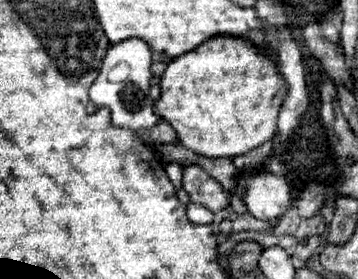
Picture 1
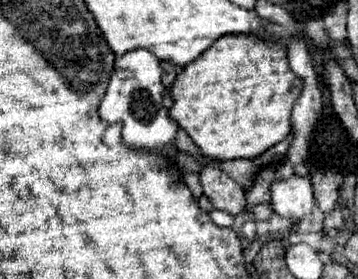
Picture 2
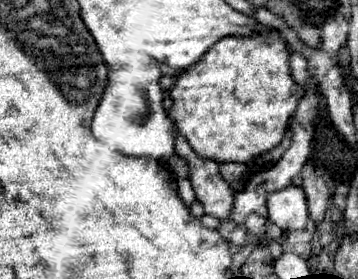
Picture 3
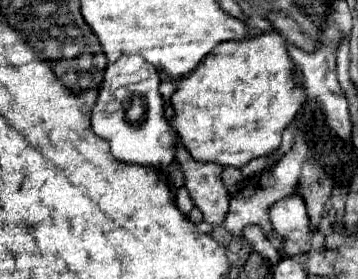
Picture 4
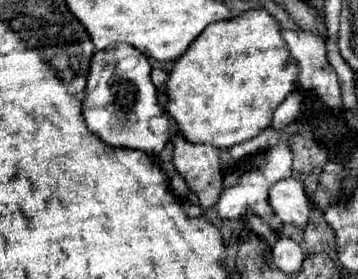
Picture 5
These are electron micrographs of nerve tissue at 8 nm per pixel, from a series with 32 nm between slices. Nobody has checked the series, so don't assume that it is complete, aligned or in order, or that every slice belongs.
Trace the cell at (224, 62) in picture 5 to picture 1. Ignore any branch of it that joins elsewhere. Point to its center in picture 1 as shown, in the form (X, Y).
(224, 99)

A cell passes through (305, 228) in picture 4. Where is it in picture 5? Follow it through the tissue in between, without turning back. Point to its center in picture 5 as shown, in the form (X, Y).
(289, 200)

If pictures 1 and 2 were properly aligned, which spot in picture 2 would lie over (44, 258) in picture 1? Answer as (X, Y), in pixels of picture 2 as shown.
(71, 277)

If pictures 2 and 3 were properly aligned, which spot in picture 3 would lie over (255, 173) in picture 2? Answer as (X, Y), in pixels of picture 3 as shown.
(248, 180)

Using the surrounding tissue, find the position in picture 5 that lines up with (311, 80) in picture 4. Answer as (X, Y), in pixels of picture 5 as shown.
(301, 60)

